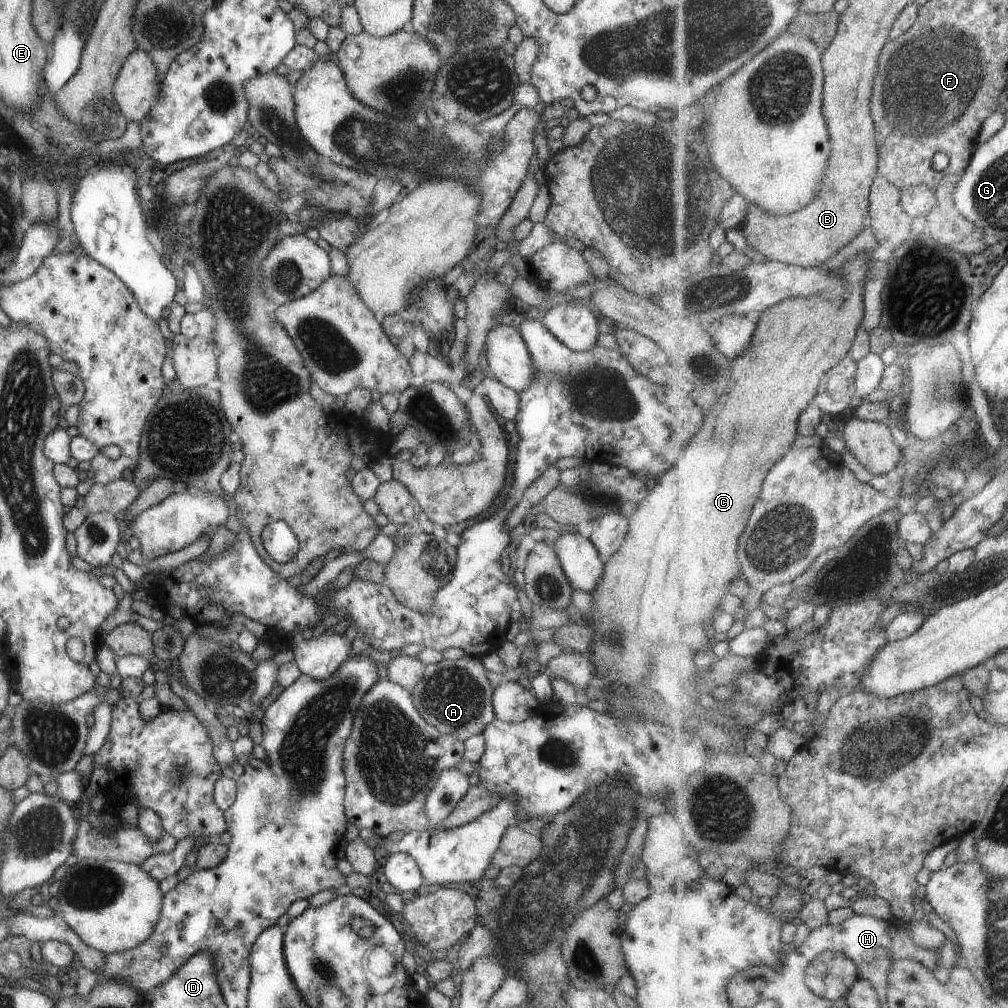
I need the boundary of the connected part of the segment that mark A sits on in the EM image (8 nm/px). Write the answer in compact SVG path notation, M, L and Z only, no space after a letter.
M467 653L459 660L442 659L437 664L427 664L421 678L409 691L413 706L421 718L441 734L451 734L454 738L465 741L468 737L481 733L495 719L491 684L485 673L480 660L473 653Z

